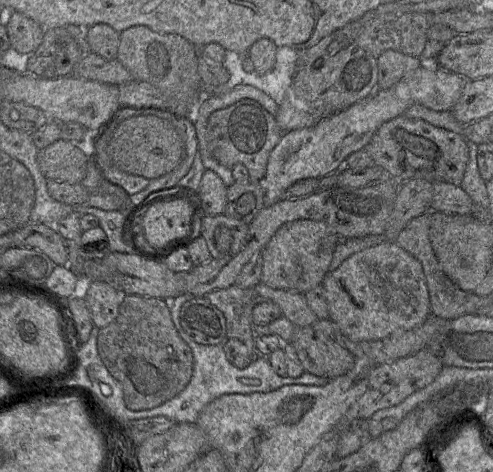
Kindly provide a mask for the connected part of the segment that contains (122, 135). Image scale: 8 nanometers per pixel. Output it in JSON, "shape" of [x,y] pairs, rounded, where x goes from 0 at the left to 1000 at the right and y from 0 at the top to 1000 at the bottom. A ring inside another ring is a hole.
{"shape":[[[276,246],[247,258],[223,297],[223,337],[243,360],[300,381],[353,360],[375,331],[375,309],[347,261],[316,246]]]}

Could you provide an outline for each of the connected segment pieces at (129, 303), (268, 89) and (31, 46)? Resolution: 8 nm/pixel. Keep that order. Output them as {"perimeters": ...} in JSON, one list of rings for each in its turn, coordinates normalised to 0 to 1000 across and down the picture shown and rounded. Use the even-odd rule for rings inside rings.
{"perimeters":[[[[247,625],[237,672],[199,701],[197,742],[217,784],[243,811],[254,858],[268,871],[304,869],[351,845],[391,792],[391,750],[355,697],[345,636]]],[[[584,97],[562,100],[554,144],[535,159],[505,155],[493,176],[509,180],[548,203],[564,222],[584,210],[594,165],[604,153],[609,104]]],[[[26,25],[12,49],[20,100],[45,117],[67,112],[83,93],[91,59],[43,28]]]]}

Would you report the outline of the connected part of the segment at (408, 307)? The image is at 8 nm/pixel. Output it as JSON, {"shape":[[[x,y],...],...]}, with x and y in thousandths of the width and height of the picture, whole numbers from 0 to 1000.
{"shape":[[[803,513],[728,532],[677,574],[667,574],[653,606],[667,676],[716,725],[753,725],[856,689],[874,667],[866,595],[854,557]]]}

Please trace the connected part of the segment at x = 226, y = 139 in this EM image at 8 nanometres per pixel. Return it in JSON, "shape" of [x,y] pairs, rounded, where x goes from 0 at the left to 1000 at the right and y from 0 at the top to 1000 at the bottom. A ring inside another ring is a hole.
{"shape":[[[497,208],[432,237],[422,252],[416,292],[426,326],[448,350],[471,356],[491,347],[501,356],[509,386],[533,390],[544,335],[574,284],[552,242],[521,214]]]}

